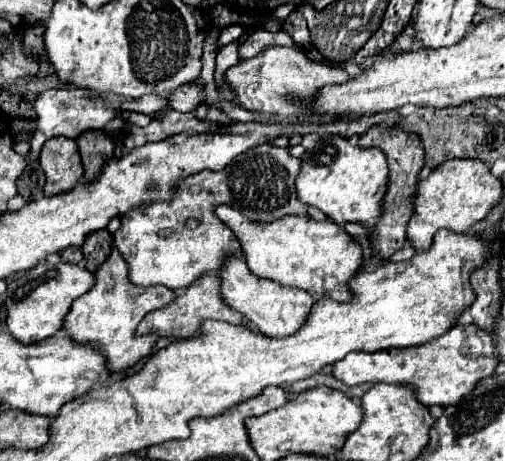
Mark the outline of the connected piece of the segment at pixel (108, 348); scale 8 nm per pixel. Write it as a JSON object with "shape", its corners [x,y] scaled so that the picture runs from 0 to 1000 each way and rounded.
{"shape":[[[228,534],[220,542],[220,555],[204,573],[196,573],[188,603],[192,603],[188,620],[145,655],[141,677],[133,681],[125,707],[145,738],[156,738],[160,746],[164,742],[180,746],[192,759],[200,759],[212,772],[212,785],[220,790],[216,794],[220,807],[228,811],[299,768],[315,729],[311,725],[271,729],[271,707],[287,681],[327,668],[331,659],[339,659],[339,651],[350,646],[350,638],[327,620],[295,620],[295,625],[267,620],[255,607],[255,581],[251,568],[244,568],[244,551]]]}

